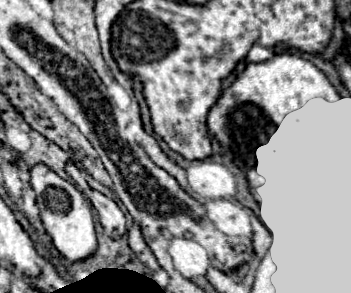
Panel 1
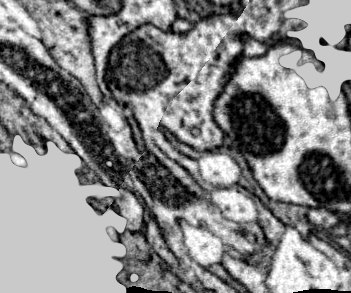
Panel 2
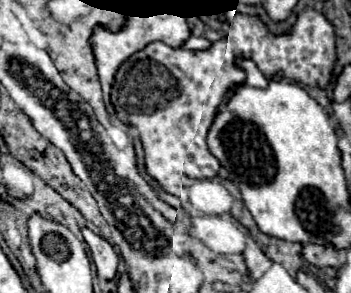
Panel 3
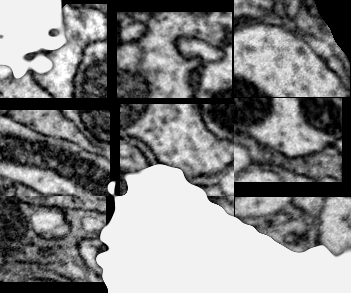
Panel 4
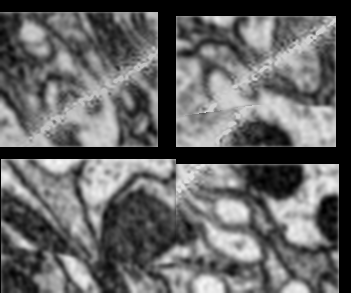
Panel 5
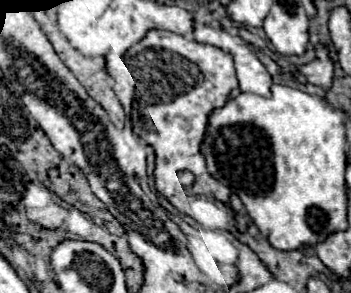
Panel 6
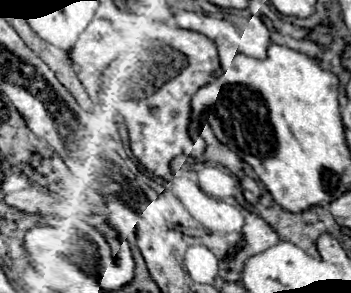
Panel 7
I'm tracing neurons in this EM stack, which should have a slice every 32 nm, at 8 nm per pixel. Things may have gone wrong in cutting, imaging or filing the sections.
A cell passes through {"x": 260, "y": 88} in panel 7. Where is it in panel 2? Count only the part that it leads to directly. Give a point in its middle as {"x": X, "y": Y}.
{"x": 286, "y": 111}

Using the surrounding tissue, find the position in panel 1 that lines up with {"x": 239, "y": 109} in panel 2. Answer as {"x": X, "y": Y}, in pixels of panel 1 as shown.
{"x": 231, "y": 117}

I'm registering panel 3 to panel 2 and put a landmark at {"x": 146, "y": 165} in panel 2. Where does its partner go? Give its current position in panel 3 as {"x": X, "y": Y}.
{"x": 129, "y": 213}

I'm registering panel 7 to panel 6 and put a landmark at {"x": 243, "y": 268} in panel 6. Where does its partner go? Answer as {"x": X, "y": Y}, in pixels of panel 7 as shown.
{"x": 254, "y": 235}

